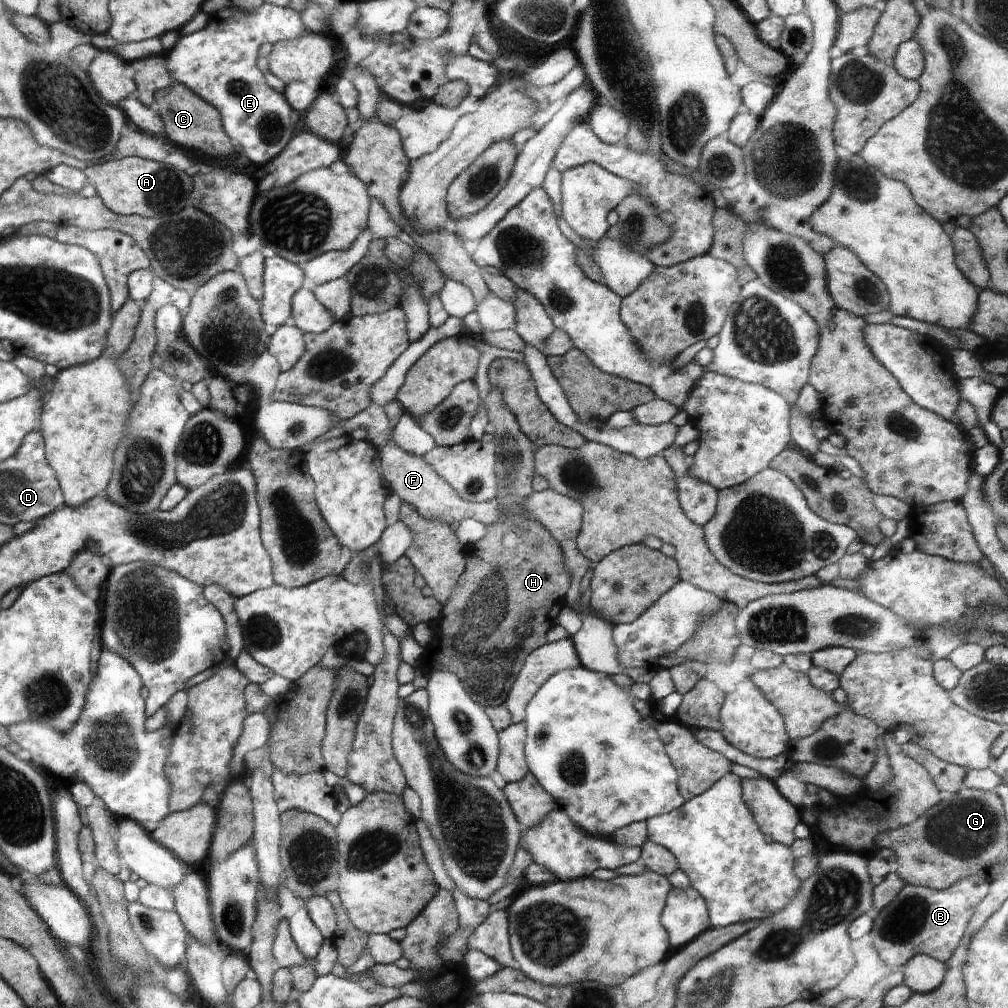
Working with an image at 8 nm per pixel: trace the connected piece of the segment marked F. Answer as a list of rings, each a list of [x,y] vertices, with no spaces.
[[[390,427],[389,438],[386,444],[380,448],[380,457],[383,464],[383,476],[392,486],[392,492],[396,493],[402,502],[412,504],[422,518],[430,518],[430,520],[436,520],[438,523],[446,522],[448,525],[454,522],[460,523],[463,519],[473,519],[485,526],[490,526],[490,524],[496,524],[496,520],[500,520],[503,507],[500,506],[498,498],[488,500],[488,502],[463,500],[458,496],[458,492],[432,466],[424,461],[422,456],[416,456],[416,454],[402,450],[392,440],[392,432],[394,432],[394,428],[391,429]]]

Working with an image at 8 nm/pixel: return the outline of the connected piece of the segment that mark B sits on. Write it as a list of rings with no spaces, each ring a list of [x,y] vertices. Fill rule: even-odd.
[[[982,874],[958,880],[946,890],[905,885],[900,894],[876,915],[873,922],[872,944],[886,966],[906,965],[914,956],[926,954],[946,963],[964,936],[964,928],[972,912],[990,891],[990,881]]]

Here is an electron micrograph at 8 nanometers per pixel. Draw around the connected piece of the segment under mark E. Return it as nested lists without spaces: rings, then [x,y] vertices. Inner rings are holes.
[[[264,3],[254,9],[242,10],[228,6],[209,10],[206,26],[183,38],[165,54],[167,68],[176,84],[187,88],[210,102],[222,114],[223,128],[232,140],[240,144],[244,160],[252,160],[252,168],[271,163],[292,140],[292,108],[287,98],[264,82],[256,68],[258,48],[264,43],[298,40],[307,34],[300,13],[292,8]]]

